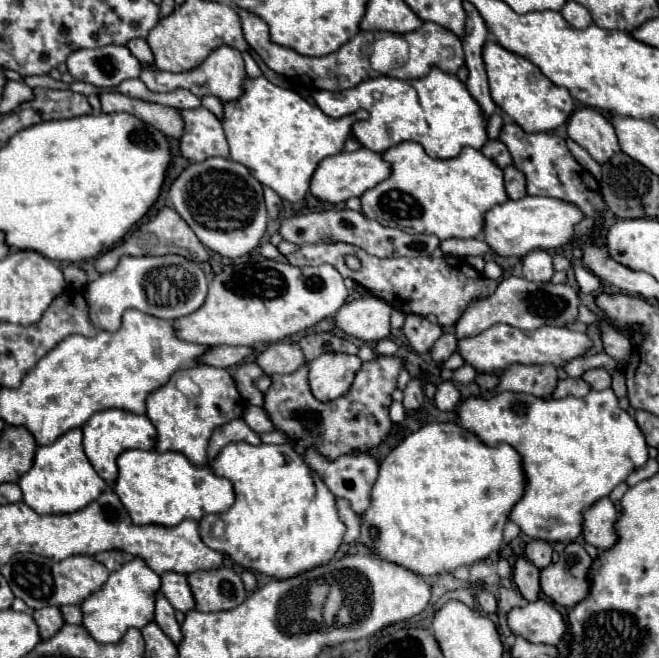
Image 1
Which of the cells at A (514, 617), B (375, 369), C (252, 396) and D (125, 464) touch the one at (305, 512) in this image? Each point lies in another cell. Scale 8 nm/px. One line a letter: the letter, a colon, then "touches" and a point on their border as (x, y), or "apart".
A: apart
B: touches (295, 450)
C: apart
D: touches (233, 493)

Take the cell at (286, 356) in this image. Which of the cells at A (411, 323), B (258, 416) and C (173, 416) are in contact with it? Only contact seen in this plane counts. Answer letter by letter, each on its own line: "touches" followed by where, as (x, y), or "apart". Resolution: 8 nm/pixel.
A: apart
B: apart
C: apart

